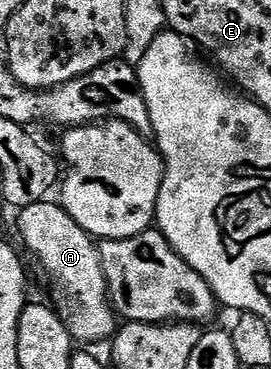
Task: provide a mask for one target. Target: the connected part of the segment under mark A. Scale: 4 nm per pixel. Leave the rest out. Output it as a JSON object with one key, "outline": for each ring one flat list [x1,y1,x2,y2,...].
{"outline":[[53,200,22,206,18,214,21,214,17,218,21,238,26,248,37,257,38,264,49,273,61,297,59,313,71,337,81,344,112,339,119,329,119,318,109,301,109,285,93,235,88,234,64,206]]}

